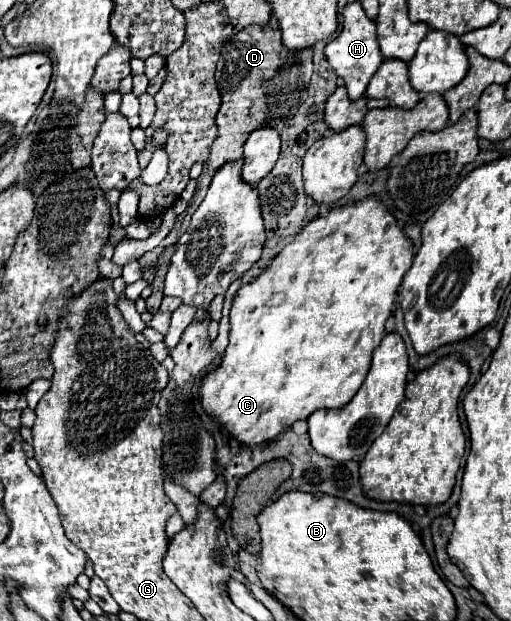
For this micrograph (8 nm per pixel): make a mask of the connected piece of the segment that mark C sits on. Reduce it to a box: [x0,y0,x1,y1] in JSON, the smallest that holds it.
[200,195,414,445]

